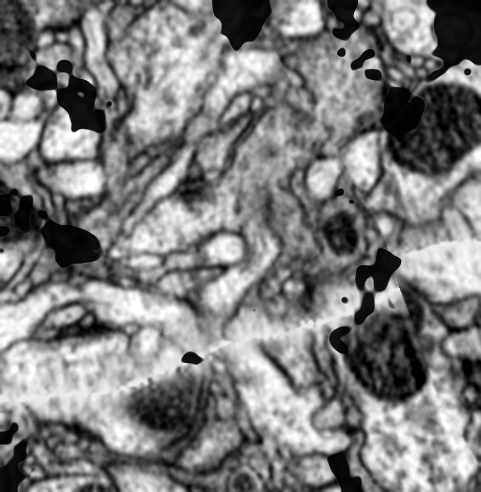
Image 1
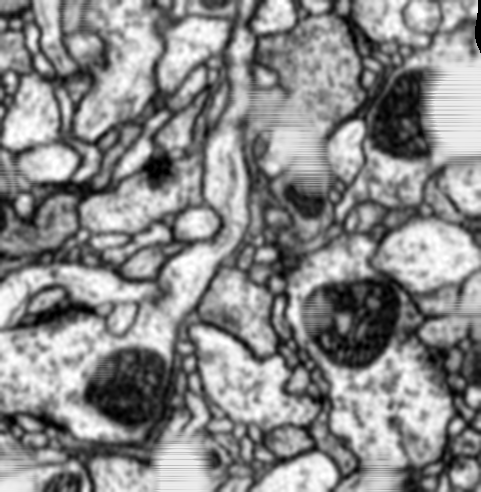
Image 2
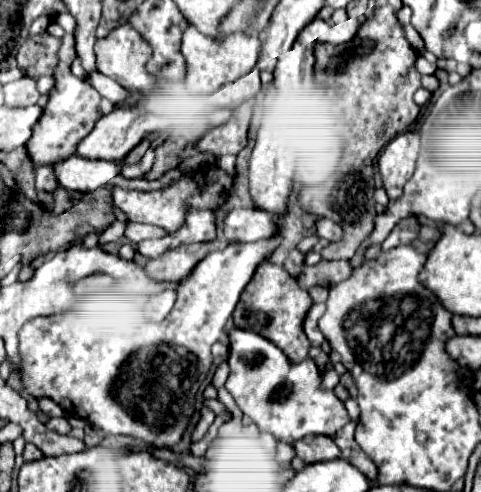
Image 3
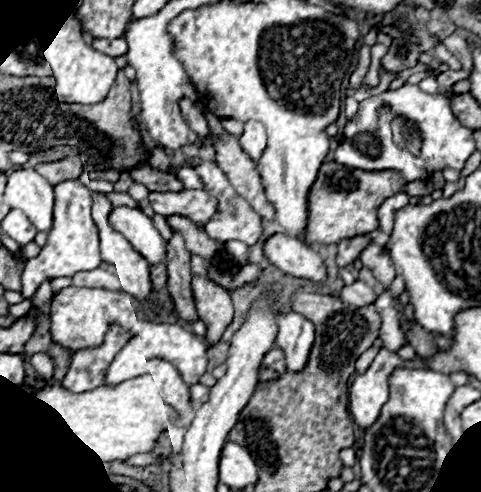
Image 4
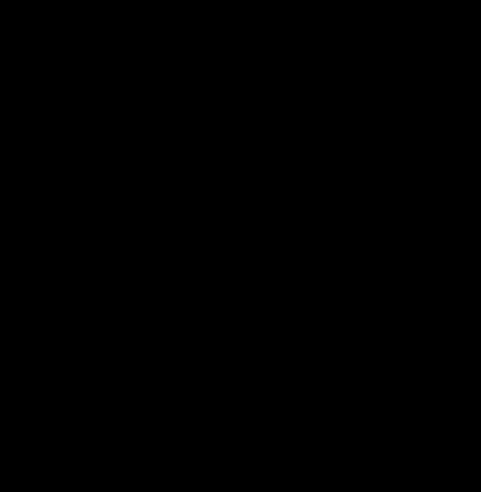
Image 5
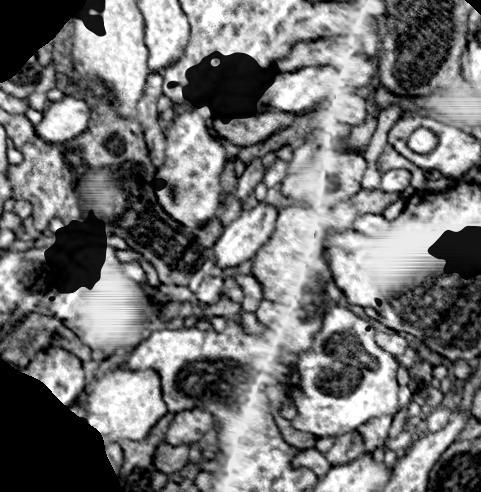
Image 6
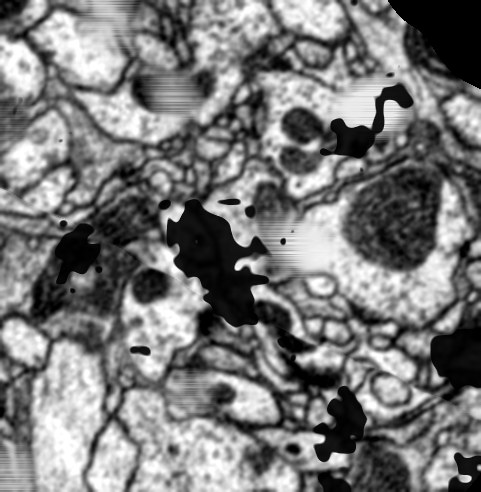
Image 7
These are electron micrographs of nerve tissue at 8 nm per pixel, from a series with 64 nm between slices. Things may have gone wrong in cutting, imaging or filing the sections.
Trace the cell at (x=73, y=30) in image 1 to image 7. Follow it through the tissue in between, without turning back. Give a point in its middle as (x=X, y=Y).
(x=180, y=461)

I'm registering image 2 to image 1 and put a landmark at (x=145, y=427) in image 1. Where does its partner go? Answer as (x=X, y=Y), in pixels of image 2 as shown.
(x=111, y=412)

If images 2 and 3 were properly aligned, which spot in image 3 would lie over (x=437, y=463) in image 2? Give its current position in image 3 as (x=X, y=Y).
(x=460, y=482)

